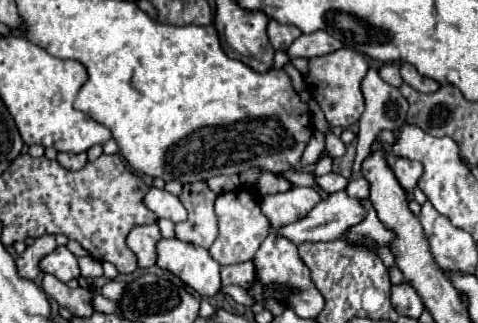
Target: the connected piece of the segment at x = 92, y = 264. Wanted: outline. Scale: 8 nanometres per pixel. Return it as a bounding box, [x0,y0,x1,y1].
[78,256,102,278]

